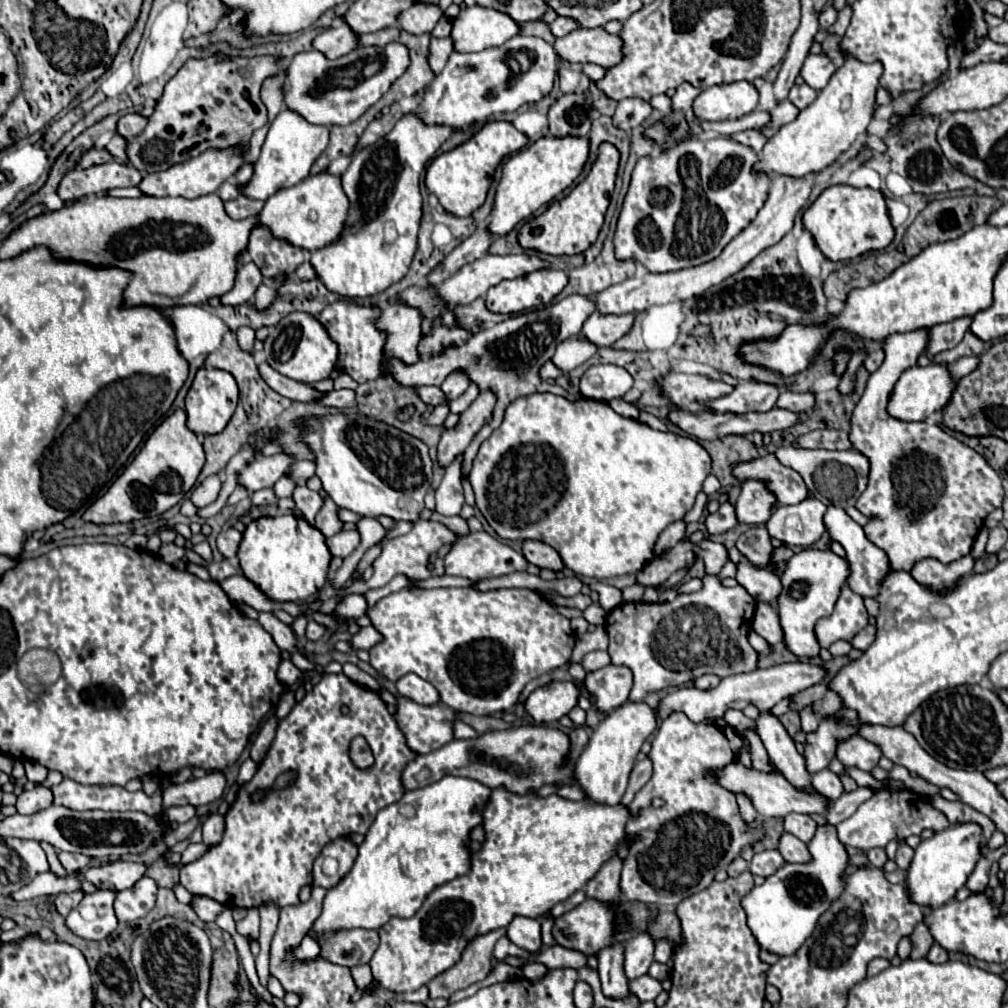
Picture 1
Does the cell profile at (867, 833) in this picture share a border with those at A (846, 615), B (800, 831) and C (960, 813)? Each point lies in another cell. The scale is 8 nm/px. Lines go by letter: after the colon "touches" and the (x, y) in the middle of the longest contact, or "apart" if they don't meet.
A: apart
B: apart
C: touches (940, 811)

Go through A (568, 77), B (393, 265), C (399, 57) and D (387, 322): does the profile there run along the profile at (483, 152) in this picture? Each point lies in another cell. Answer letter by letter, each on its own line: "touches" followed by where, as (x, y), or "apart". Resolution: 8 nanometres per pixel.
A: apart
B: touches (429, 161)
C: apart
D: apart

